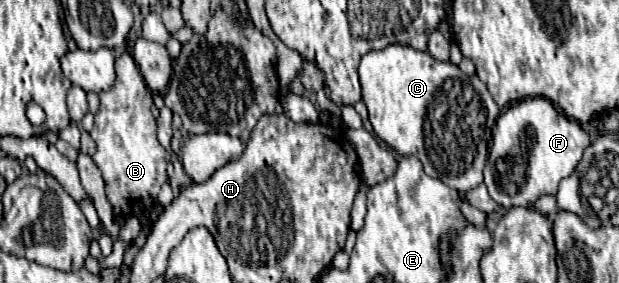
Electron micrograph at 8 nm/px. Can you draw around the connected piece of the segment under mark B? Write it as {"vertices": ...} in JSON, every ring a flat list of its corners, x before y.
{"vertices":[[124,52,116,60,116,82,114,82,112,90,100,92,100,108,96,112,94,128,90,132,90,136,96,142,96,154,92,156,92,160,96,162,98,170,102,172,106,198,112,204,114,216,118,220,124,220,128,216,140,216,140,214,148,212,154,206,162,184,166,182,166,162,170,158,170,152,166,152,156,138,156,120,154,120,150,108,152,108,152,94,142,78,136,62,132,60,132,56,128,52]]}

